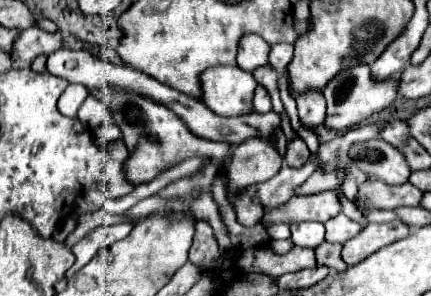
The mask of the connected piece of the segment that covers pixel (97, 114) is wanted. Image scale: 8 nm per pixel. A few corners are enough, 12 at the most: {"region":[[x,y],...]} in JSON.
{"region":[[86,97],[78,119],[86,127],[100,127],[110,111],[98,99]]}

